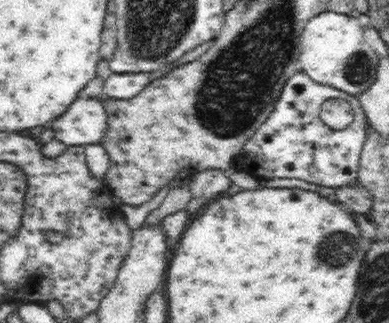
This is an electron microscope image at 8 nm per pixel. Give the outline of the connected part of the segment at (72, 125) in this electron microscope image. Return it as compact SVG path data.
M78 97L70 103L63 115L58 115L49 123L54 139L68 146L99 144L108 126L102 102L97 98Z

